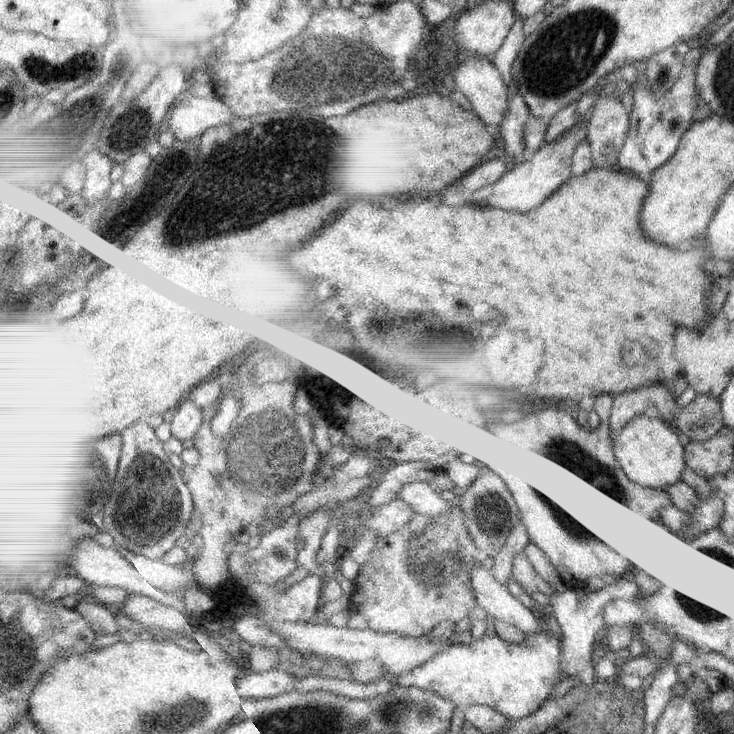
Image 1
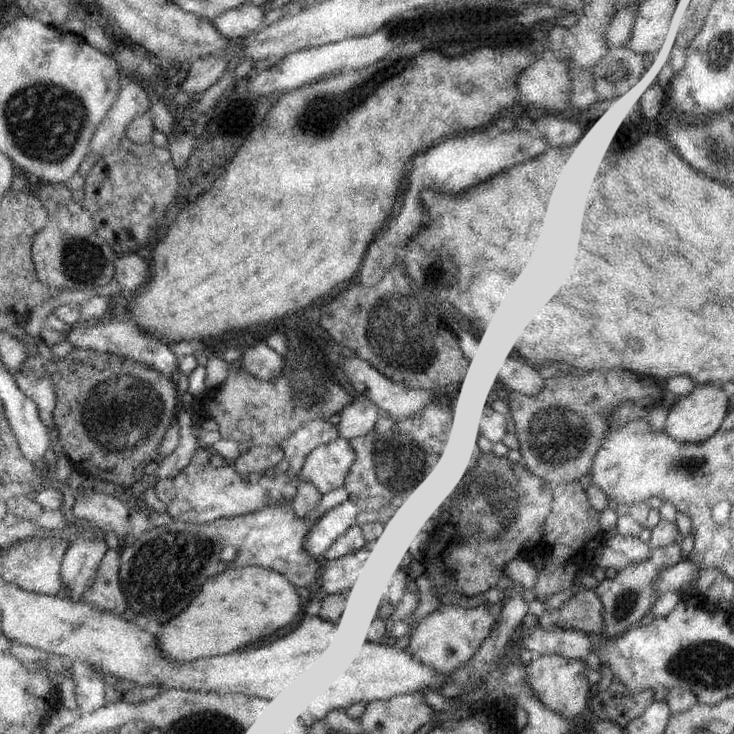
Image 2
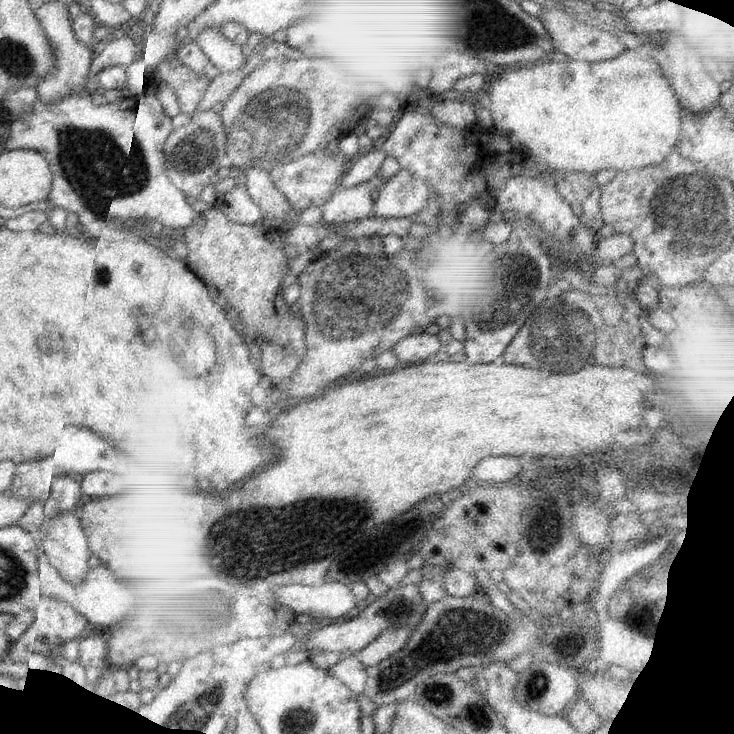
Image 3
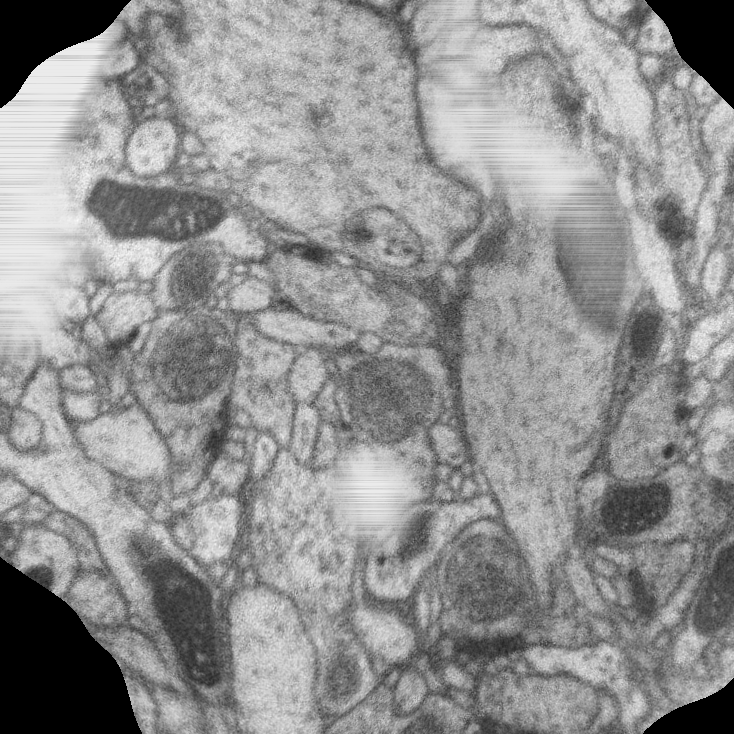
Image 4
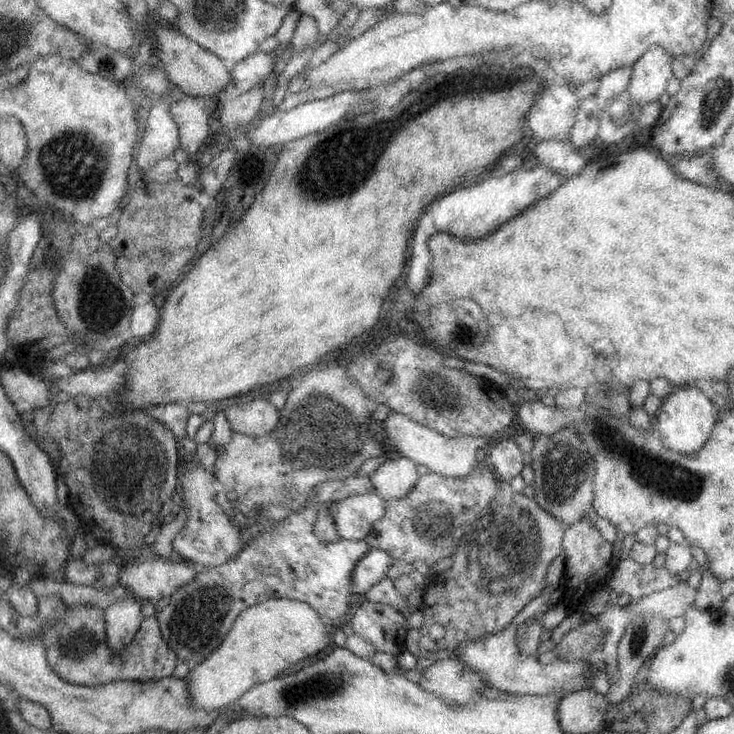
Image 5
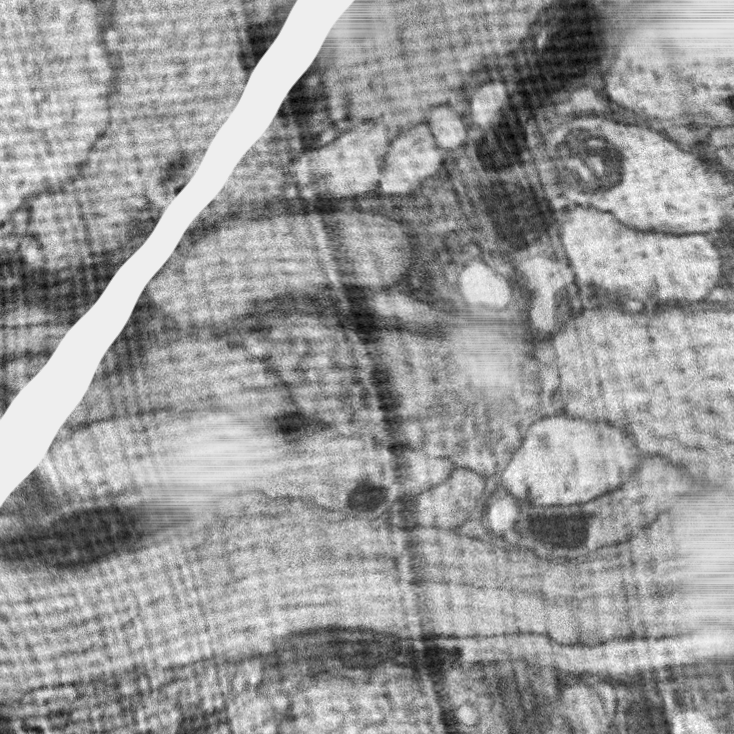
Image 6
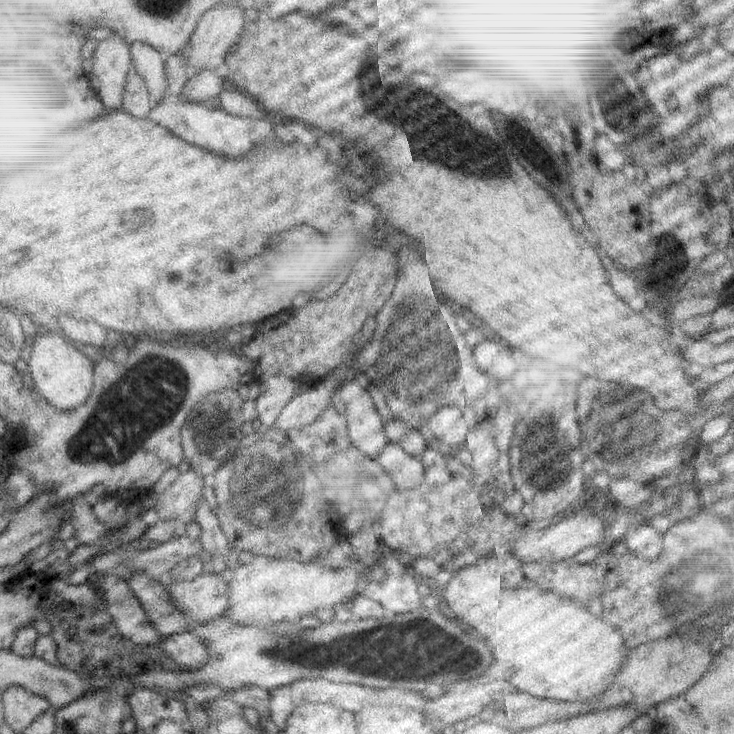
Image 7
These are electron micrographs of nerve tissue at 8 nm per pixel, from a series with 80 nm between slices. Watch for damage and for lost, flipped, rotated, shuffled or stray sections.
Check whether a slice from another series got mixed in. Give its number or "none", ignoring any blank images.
6

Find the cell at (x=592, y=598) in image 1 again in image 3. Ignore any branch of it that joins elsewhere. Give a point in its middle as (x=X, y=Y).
(x=180, y=3)

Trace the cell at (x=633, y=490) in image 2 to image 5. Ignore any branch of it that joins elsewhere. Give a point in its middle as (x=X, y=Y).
(x=726, y=501)

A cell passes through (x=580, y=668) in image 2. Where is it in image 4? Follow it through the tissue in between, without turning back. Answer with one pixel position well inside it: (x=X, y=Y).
(x=25, y=431)

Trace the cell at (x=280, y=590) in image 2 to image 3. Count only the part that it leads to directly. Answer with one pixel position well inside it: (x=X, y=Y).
(x=621, y=113)

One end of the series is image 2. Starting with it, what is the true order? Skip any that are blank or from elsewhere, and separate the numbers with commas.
2, 5, 4, 7, 3, 1

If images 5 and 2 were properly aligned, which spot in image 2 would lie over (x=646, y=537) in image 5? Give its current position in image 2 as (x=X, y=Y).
(x=636, y=514)

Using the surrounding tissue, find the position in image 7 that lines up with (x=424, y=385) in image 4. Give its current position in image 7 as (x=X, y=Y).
(x=427, y=302)

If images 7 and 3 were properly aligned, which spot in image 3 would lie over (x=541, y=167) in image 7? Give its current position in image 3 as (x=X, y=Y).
(x=382, y=538)

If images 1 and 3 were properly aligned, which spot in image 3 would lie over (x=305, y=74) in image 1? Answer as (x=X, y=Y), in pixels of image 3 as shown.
(x=214, y=613)

